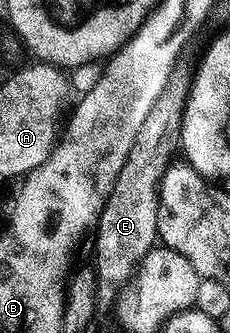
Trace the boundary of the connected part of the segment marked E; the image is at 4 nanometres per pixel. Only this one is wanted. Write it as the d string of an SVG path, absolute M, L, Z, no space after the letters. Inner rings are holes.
M180 61L166 77L165 88L154 101L146 121L142 121L142 129L138 129L138 137L134 137L134 145L130 145L126 165L122 165L122 173L118 173L110 197L104 203L100 219L94 228L94 270L101 288L116 289L127 283L146 257L146 253L157 246L160 182L168 168L173 166L175 159L172 158L181 150L182 121L186 101L192 91L193 74L193 64Z

